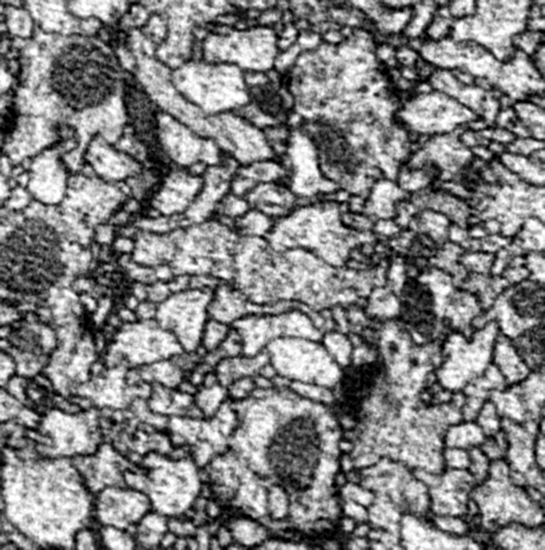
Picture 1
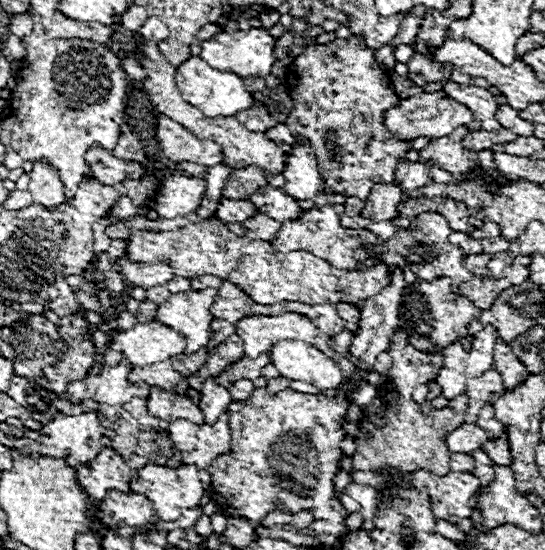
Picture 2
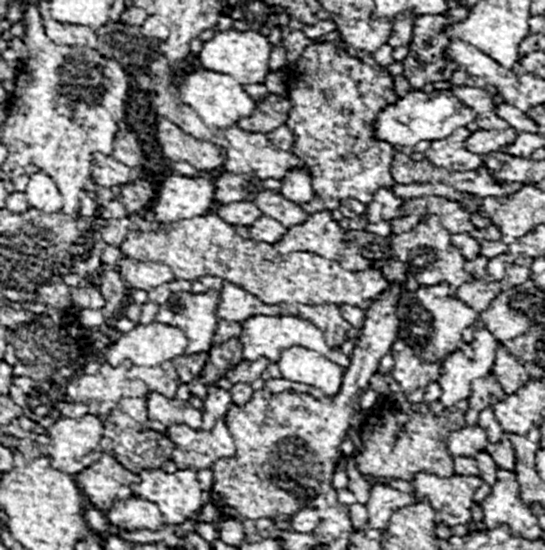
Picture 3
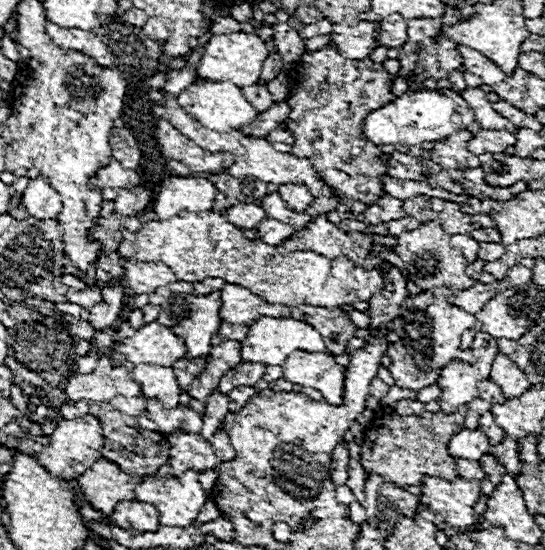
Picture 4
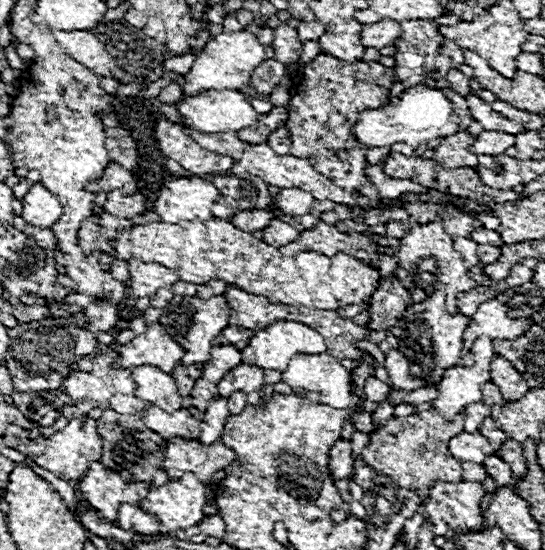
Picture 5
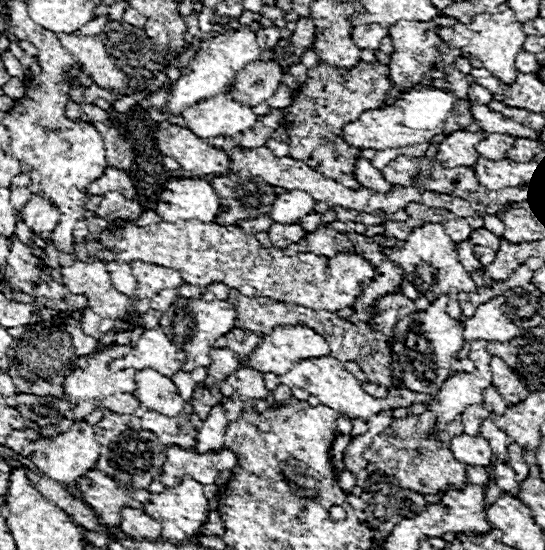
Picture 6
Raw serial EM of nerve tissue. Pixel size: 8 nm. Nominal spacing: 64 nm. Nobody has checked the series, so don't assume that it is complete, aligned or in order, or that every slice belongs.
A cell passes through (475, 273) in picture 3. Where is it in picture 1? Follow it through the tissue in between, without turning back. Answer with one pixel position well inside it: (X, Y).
(481, 263)

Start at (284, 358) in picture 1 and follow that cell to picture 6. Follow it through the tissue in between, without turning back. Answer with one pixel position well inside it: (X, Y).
(325, 378)

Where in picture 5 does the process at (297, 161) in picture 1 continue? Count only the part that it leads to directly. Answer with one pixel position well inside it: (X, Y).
(293, 202)

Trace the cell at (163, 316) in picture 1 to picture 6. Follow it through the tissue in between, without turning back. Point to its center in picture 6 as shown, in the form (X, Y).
(195, 325)

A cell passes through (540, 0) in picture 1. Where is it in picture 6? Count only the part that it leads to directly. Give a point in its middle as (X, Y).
(526, 7)

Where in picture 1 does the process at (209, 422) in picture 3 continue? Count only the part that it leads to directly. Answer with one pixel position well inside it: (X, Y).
(210, 396)

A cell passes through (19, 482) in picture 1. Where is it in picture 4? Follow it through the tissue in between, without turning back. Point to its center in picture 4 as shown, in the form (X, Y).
(44, 523)

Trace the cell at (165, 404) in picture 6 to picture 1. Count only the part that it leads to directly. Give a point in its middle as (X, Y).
(169, 376)

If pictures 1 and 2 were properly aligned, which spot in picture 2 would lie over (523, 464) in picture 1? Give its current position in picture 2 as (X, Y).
(523, 464)

